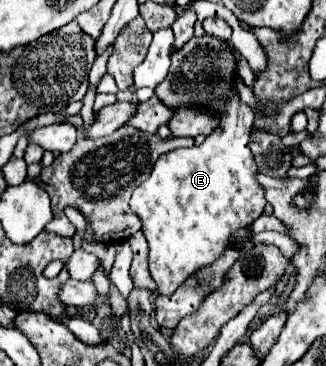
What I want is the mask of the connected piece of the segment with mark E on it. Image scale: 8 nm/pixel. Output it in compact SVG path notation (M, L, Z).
M214 36L192 38L178 52L172 54L172 66L166 80L156 88L156 96L170 108L186 106L186 104L204 104L212 106L220 114L218 128L200 144L192 148L180 148L162 154L148 176L134 192L130 200L130 208L142 220L142 234L148 242L148 270L154 282L158 284L158 294L170 296L174 290L184 284L186 278L194 276L194 272L210 266L228 246L230 236L238 230L248 228L266 206L266 198L262 186L256 180L258 166L254 164L254 156L248 148L250 132L254 122L254 112L238 102L238 94L232 90L236 74L236 60L226 42L220 42Z

